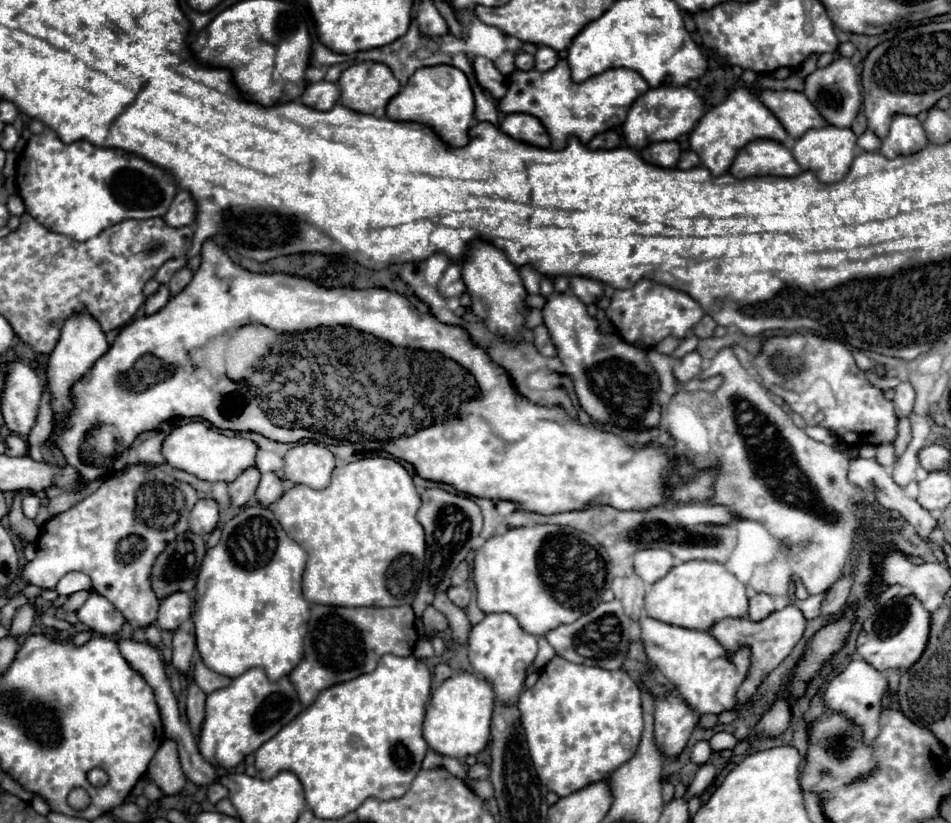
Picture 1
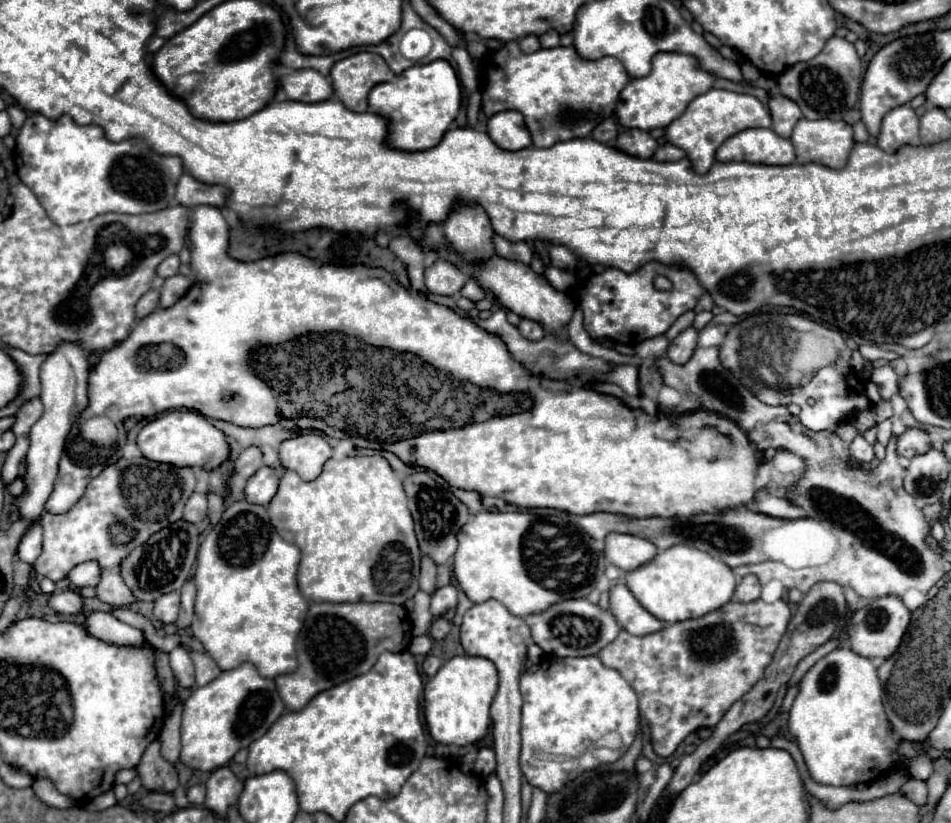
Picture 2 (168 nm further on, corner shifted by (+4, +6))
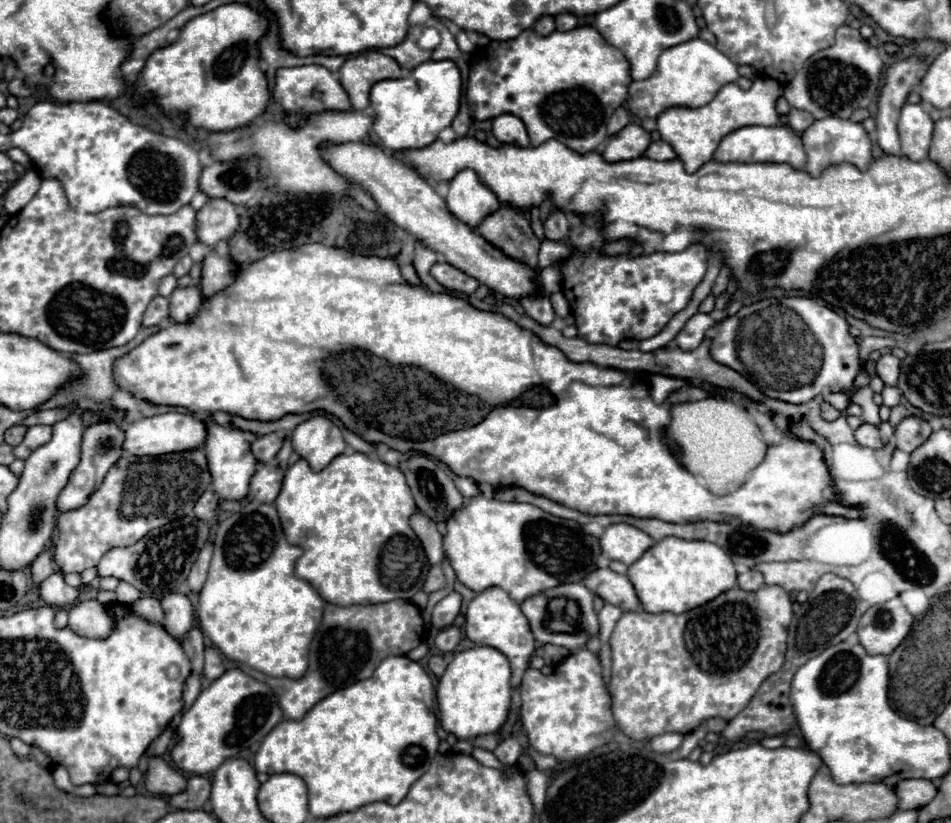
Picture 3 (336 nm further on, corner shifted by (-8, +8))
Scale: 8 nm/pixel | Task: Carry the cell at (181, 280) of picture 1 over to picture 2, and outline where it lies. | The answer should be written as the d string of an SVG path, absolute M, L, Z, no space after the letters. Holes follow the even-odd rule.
M172 276L172 278L166 278L162 290L160 290L160 308L170 308L178 298L182 298L190 288L190 282L186 276Z

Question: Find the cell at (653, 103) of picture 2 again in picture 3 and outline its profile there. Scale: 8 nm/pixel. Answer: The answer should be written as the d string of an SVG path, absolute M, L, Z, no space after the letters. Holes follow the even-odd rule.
M702 38L688 40L684 44L666 48L658 58L656 72L646 80L634 80L628 90L626 108L640 120L660 116L664 108L672 108L672 104L688 104L688 108L700 108L716 96L716 92L730 82L738 80L738 66L724 56L718 48L704 42Z

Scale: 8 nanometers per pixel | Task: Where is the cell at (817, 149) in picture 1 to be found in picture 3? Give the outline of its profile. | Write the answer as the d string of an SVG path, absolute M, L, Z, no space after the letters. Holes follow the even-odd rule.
M824 118L824 120L814 120L812 126L802 134L802 142L808 154L806 162L806 172L812 176L820 176L820 172L830 166L830 164L854 164L860 170L866 170L870 160L872 160L872 144L868 134L864 132L862 124L852 122L852 120L840 120L840 118Z

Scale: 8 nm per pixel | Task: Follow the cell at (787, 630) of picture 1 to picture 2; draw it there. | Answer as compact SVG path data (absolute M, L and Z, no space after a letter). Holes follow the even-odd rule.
M760 598L748 604L726 602L722 608L708 612L702 618L666 624L662 630L646 636L632 636L626 630L620 630L618 638L598 652L598 658L604 666L620 672L620 676L634 688L640 702L640 716L650 724L654 752L666 758L694 730L714 728L732 702L742 698L764 676L764 670L772 662L776 646L788 626L788 618L790 608L784 600L770 604Z

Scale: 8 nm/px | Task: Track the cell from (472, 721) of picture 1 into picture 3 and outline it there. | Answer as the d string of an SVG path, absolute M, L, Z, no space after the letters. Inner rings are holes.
M474 646L470 650L458 652L442 674L436 696L440 708L440 724L456 738L468 740L498 732L508 716L512 698L510 662L502 652L490 646Z

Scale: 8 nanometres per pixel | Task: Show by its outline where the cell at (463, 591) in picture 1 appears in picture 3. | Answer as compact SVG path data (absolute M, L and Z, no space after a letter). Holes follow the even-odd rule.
M450 592L446 598L442 598L434 610L432 610L432 628L442 630L454 622L462 606L462 596L458 592Z

